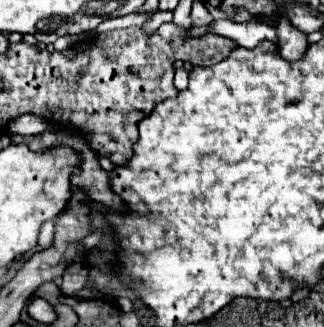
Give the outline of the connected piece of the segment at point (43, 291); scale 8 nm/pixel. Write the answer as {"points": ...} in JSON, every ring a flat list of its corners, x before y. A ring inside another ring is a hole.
{"points":[[46,283,46,285,42,285,42,287,36,291,36,297,44,297,46,301,50,301,50,303,56,307,56,303,60,303,60,301,58,301,58,297,60,297,60,287,54,285,54,283]]}

